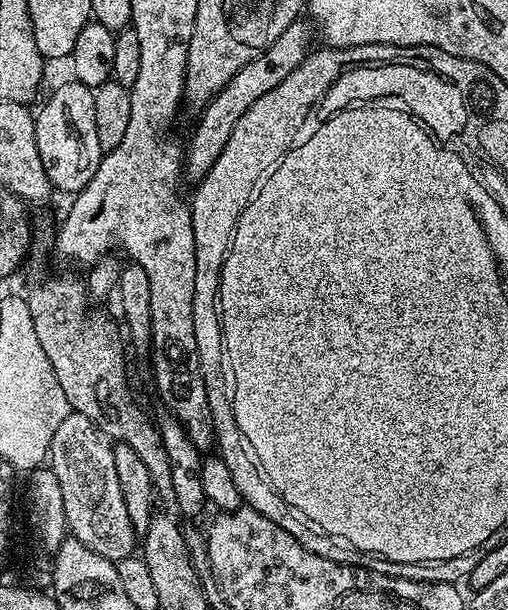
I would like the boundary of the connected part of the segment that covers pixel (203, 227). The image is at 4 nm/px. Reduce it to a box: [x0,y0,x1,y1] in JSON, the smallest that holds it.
[190,46,477,582]

